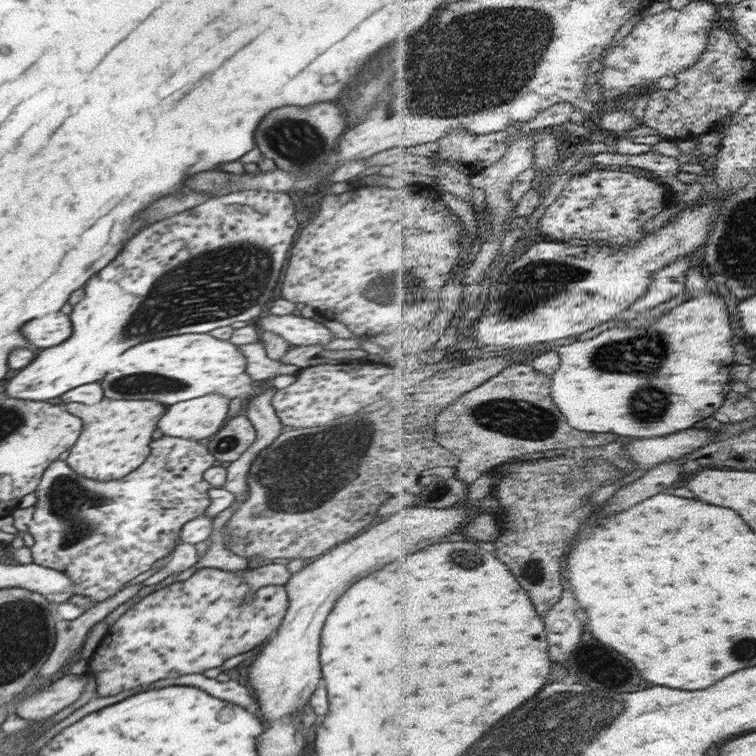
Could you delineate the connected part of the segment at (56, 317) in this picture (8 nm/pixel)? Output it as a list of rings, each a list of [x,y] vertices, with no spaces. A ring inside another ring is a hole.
[[[56,312],[26,322],[22,326],[30,346],[47,349],[64,342],[72,334],[70,316]]]

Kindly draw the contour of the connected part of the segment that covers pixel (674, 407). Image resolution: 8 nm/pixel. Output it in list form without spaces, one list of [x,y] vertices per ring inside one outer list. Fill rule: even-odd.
[[[712,294],[712,296],[702,296],[690,299],[658,319],[654,324],[646,323],[646,340],[644,340],[644,327],[636,328],[630,327],[629,322],[622,321],[617,327],[613,327],[604,331],[600,336],[592,337],[585,341],[576,341],[575,343],[564,346],[560,352],[561,365],[553,376],[554,386],[553,395],[555,401],[560,406],[560,410],[564,410],[566,418],[572,422],[572,426],[586,432],[596,433],[614,433],[619,436],[627,436],[634,438],[654,438],[654,437],[668,437],[672,432],[680,432],[680,430],[688,430],[694,428],[700,420],[708,418],[709,416],[715,417],[715,414],[724,406],[727,401],[728,395],[733,392],[734,378],[732,370],[736,363],[736,346],[734,346],[734,326],[732,326],[732,316],[728,310],[728,302],[724,296],[720,294]]]

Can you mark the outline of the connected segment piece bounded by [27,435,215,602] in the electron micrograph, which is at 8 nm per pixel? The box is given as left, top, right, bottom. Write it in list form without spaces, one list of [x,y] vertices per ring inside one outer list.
[[[166,435],[158,438],[158,440],[154,440],[151,444],[152,446],[150,446],[150,448],[152,448],[152,454],[148,456],[146,462],[144,462],[138,470],[133,470],[132,474],[128,474],[128,476],[123,476],[116,480],[99,481],[80,476],[77,472],[74,472],[74,470],[70,470],[66,461],[60,461],[59,459],[58,461],[52,462],[44,471],[41,481],[34,492],[37,496],[37,502],[34,505],[35,511],[32,519],[27,523],[28,532],[34,538],[34,544],[31,546],[32,560],[40,566],[54,568],[63,572],[66,576],[69,576],[75,584],[75,588],[73,588],[74,594],[91,598],[96,602],[102,602],[106,598],[113,596],[116,592],[124,588],[124,585],[130,582],[132,578],[136,578],[138,574],[150,570],[156,561],[164,558],[164,556],[168,556],[173,546],[180,542],[180,530],[183,526],[189,520],[204,513],[211,503],[209,490],[213,486],[203,479],[203,472],[206,472],[208,468],[214,466],[215,456],[210,454],[206,445],[202,445],[195,440],[169,437]]]

